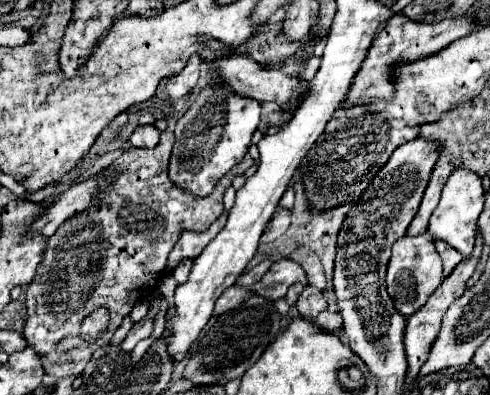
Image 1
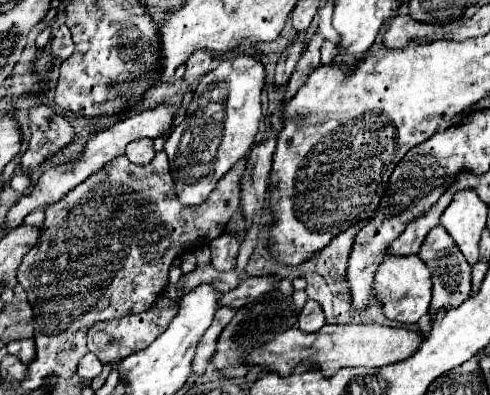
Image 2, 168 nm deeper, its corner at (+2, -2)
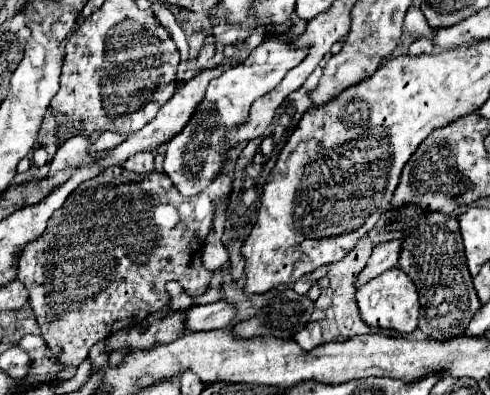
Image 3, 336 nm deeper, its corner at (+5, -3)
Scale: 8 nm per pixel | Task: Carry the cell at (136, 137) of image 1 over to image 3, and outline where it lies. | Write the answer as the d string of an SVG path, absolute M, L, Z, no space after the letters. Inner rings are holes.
M138 151L138 153L130 155L122 165L126 169L134 171L134 173L150 173L154 169L152 159L154 159L154 153L150 153L150 151Z

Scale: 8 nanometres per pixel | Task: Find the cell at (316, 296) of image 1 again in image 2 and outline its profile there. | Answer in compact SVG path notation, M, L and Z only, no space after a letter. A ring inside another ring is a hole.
M309 300L299 316L299 330L301 332L317 332L321 330L321 326L325 326L325 316L323 316L323 310L319 306L319 302L315 300Z

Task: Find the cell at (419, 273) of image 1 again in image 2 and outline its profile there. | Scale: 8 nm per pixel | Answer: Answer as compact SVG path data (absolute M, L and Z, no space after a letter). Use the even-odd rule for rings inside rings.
M387 256L375 272L373 290L375 290L375 298L381 304L383 314L389 320L401 324L417 324L419 318L429 310L431 272L419 256Z

